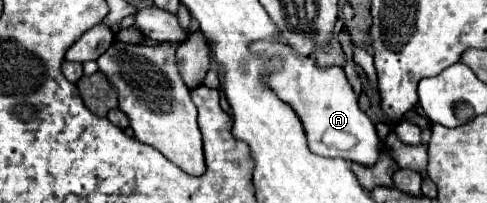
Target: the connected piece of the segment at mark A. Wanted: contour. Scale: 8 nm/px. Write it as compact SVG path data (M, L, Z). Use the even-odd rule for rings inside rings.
M258 41L256 45L252 45L252 51L260 53L262 57L268 57L274 53L284 57L284 67L280 71L268 73L266 81L276 91L276 95L288 105L292 105L292 109L298 113L306 129L308 147L312 149L312 153L322 157L342 157L362 165L376 163L376 157L380 153L376 127L368 119L368 115L358 107L358 99L352 87L348 85L348 79L342 67L326 67L326 69L316 67L312 59L296 55L284 43L274 45L270 41Z

